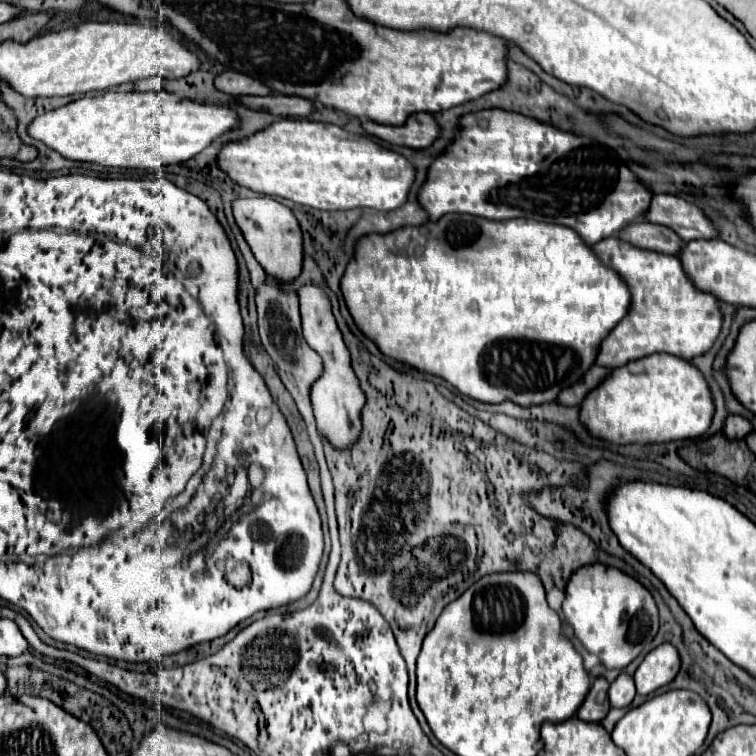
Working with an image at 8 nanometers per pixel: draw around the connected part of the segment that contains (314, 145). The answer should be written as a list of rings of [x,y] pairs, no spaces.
[[[279,119],[247,139],[225,143],[219,149],[217,167],[225,171],[237,185],[247,187],[255,193],[279,195],[293,203],[325,211],[345,211],[355,207],[393,211],[405,203],[411,183],[415,179],[413,165],[399,153],[377,145],[367,137],[353,135],[343,127],[315,123],[309,119]]]

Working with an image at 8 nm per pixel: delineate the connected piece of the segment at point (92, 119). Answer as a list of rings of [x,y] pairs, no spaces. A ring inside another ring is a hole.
[[[107,91],[39,115],[29,123],[27,133],[71,161],[119,169],[159,169],[195,157],[213,139],[235,129],[237,123],[237,113],[223,105],[197,103],[167,91]]]

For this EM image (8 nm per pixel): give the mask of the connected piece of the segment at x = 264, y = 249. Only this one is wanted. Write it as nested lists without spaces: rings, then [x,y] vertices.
[[[237,199],[233,203],[233,215],[237,225],[241,227],[255,259],[267,271],[267,275],[275,277],[279,283],[291,283],[301,275],[303,267],[303,235],[299,223],[289,207],[269,199]]]

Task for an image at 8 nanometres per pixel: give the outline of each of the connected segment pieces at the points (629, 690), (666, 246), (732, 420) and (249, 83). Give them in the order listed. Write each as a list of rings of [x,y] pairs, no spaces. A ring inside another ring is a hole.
[[[621,673],[609,689],[609,699],[613,707],[629,707],[635,697],[635,683],[633,677],[627,673]]]
[[[637,221],[629,223],[619,239],[625,239],[625,243],[633,243],[635,247],[647,249],[647,251],[661,251],[665,255],[677,255],[683,247],[683,241],[667,227],[649,223],[649,221]]]
[[[727,415],[721,431],[729,439],[743,439],[751,431],[751,423],[745,417],[739,417],[739,415]]]
[[[223,71],[221,75],[215,77],[215,87],[227,95],[271,95],[273,91],[263,85],[261,81],[243,75],[243,73],[235,73],[235,71]]]

